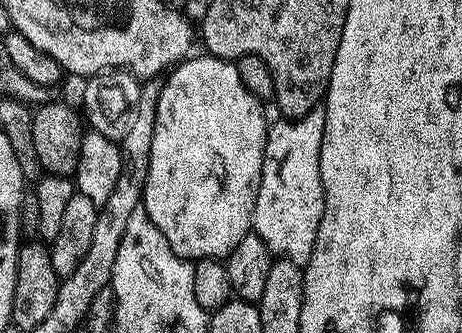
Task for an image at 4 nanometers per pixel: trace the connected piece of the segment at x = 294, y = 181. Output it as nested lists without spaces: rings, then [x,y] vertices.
[[[320,145],[314,150],[284,150],[280,146],[271,156],[273,166],[265,164],[263,168],[259,192],[255,200],[252,233],[261,238],[270,254],[291,260],[296,266],[301,265],[303,257],[309,257],[315,248],[315,236],[319,232],[319,224],[325,207],[323,180],[319,172],[320,151]]]

